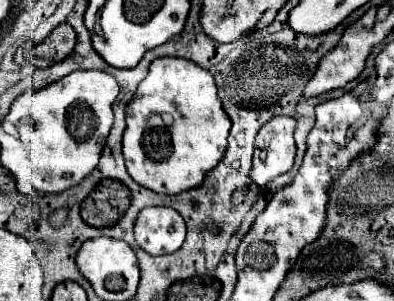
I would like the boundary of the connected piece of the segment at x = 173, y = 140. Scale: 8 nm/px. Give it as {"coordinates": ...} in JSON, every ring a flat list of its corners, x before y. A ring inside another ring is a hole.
{"coordinates":[[158,57,150,63,150,71,138,85,136,95,126,107,126,131,122,139,122,153,128,175,142,187,162,193,178,195,194,189,204,181,204,175,216,167,226,153,226,139,230,131,230,117,222,109,216,95,216,83,208,69,182,57]]}

